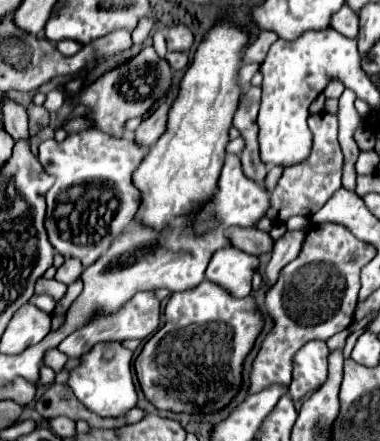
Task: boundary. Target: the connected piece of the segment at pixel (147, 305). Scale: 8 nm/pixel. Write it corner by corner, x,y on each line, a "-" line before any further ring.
138,292
130,302
126,302
122,306
122,310
114,312
114,314
98,314
94,316
94,320
90,320
90,324
84,324
82,328
74,330
70,336
66,336
60,344
58,350
68,354
70,358
78,358
82,352
90,350
94,344
104,342
104,340
128,340
128,338
138,338
144,340
150,334
154,334
160,328
160,300
154,296
154,292

